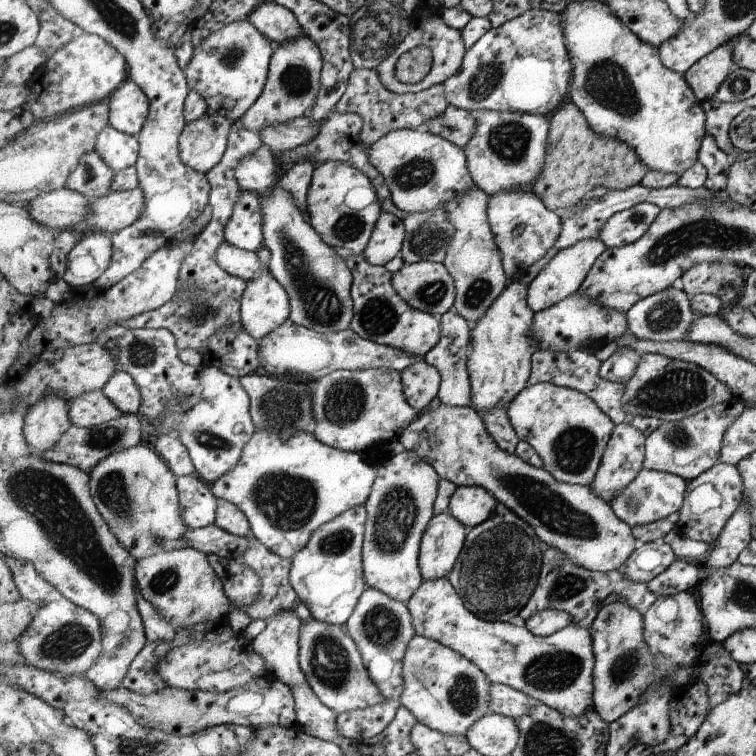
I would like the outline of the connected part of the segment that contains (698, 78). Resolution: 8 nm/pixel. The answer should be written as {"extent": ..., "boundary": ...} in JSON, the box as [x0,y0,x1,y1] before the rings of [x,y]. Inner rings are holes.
{"extent":[684,42,735,101],"boundary":[[[727,42],[703,57],[684,75],[700,101],[716,96],[723,81],[735,67],[733,43]]]}

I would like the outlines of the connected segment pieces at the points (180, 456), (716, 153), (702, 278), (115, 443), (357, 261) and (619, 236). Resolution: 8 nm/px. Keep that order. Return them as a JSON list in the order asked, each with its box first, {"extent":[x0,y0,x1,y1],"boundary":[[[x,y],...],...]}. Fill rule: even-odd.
[{"extent":[153,435,196,477],"boundary":[[[161,435],[153,447],[167,461],[177,477],[196,474],[189,449],[179,440],[179,437]]]},{"extent":[700,133,732,192],"boundary":[[[707,133],[703,141],[700,161],[708,173],[703,186],[715,192],[725,191],[728,187],[732,163],[729,164],[727,154],[717,146],[717,140],[711,134]]]},{"extent":[677,262,745,304],"boundary":[[[705,262],[695,264],[689,272],[681,276],[677,285],[691,297],[701,293],[718,296],[723,304],[733,304],[739,298],[739,292],[745,288],[743,270],[731,262]]]},{"extent":[42,414,144,473],"boundary":[[[123,414],[115,420],[101,423],[93,428],[83,428],[72,424],[65,436],[42,457],[57,463],[72,464],[90,473],[99,466],[99,462],[103,462],[111,454],[144,444],[141,436],[143,436],[141,414]]]},{"extent":[346,254,441,359],"boundary":[[[364,254],[351,256],[346,261],[354,276],[352,299],[355,316],[351,329],[365,340],[373,340],[383,346],[393,346],[418,359],[425,358],[431,348],[435,348],[441,340],[440,317],[411,306],[397,292],[393,283],[394,273],[389,272],[384,265],[372,265]]]},{"extent":[599,202,661,248],"boundary":[[[645,202],[618,212],[603,226],[599,239],[606,242],[608,248],[633,244],[646,235],[661,211],[659,205]]]}]

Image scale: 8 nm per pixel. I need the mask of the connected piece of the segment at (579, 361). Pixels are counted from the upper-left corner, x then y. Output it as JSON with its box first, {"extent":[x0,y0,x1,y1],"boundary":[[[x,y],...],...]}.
{"extent":[529,348,629,424],"boundary":[[[581,348],[569,350],[569,352],[551,352],[551,350],[539,349],[532,359],[532,372],[529,378],[529,384],[534,385],[540,382],[552,382],[562,387],[569,387],[587,393],[595,402],[606,412],[614,423],[621,424],[629,421],[629,417],[625,414],[625,410],[621,408],[621,398],[625,392],[625,385],[614,383],[601,378],[600,361],[591,349]]]}

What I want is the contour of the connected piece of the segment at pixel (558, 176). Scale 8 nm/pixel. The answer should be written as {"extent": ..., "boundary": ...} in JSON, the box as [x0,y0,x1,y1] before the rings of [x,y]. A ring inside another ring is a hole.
{"extent":[532,103,650,212],"boundary":[[[568,103],[551,118],[551,132],[547,140],[547,158],[541,178],[533,184],[532,190],[553,212],[578,205],[595,187],[607,187],[610,190],[625,190],[642,184],[650,171],[643,164],[634,148],[621,137],[603,136],[595,132],[586,116],[575,103]],[[596,164],[603,174],[597,176]]]}

